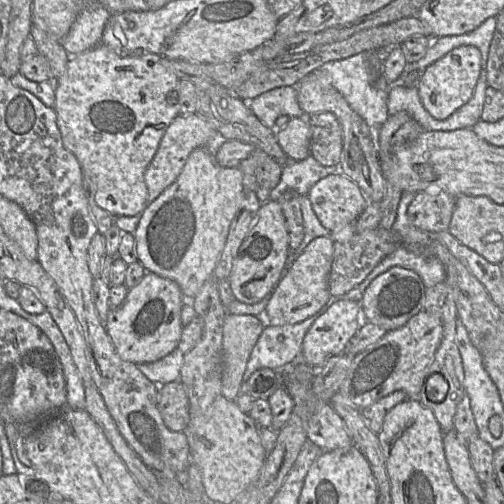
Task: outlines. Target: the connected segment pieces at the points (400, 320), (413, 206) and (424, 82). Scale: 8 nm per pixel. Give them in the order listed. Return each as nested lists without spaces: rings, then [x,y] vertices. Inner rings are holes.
[[[393,266],[378,275],[366,288],[359,304],[362,321],[371,322],[387,331],[403,327],[413,316],[424,310],[426,287],[420,276],[413,270]]]
[[[437,186],[416,193],[407,209],[410,224],[428,234],[448,231],[457,197]]]
[[[474,46],[454,48],[423,70],[416,83],[424,108],[436,119],[446,119],[466,104],[473,96],[481,74],[482,56]]]

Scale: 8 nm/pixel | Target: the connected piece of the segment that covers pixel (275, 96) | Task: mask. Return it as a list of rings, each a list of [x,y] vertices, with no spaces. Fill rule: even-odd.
[[[283,86],[274,88],[258,97],[249,101],[250,108],[256,117],[268,128],[273,128],[278,117],[282,115],[289,116],[291,118],[303,116],[304,112],[301,109],[297,100],[297,90],[293,86]]]

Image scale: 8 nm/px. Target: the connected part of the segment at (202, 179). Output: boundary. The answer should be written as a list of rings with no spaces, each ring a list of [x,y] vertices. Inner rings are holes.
[[[199,147],[190,154],[175,182],[154,201],[148,203],[139,216],[139,223],[133,234],[138,262],[147,272],[175,281],[185,300],[193,300],[204,283],[213,277],[227,241],[230,225],[241,202],[243,177],[244,174],[237,168],[220,166],[215,152],[207,147]]]

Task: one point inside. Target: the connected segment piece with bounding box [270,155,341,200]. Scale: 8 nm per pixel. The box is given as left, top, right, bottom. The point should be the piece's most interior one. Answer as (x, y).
(299, 175)

